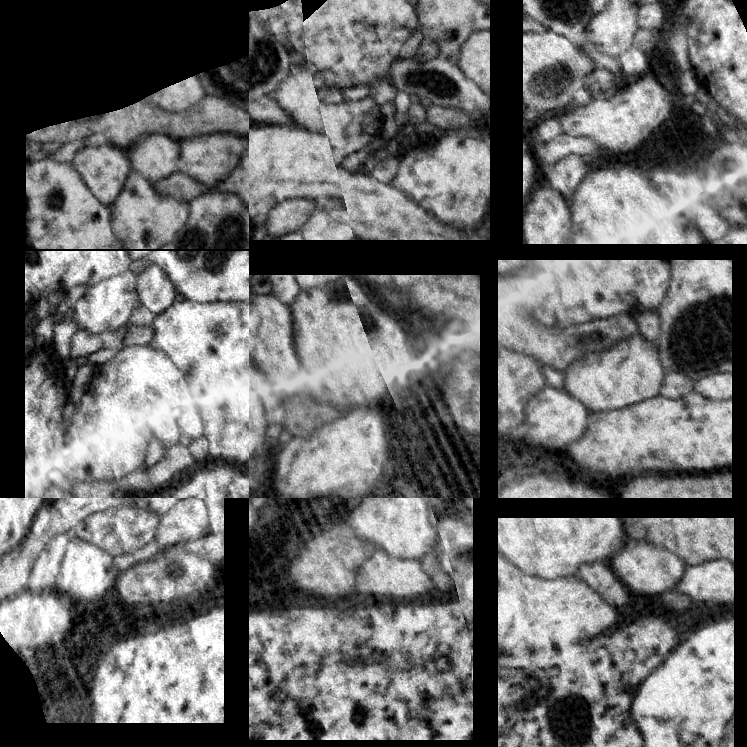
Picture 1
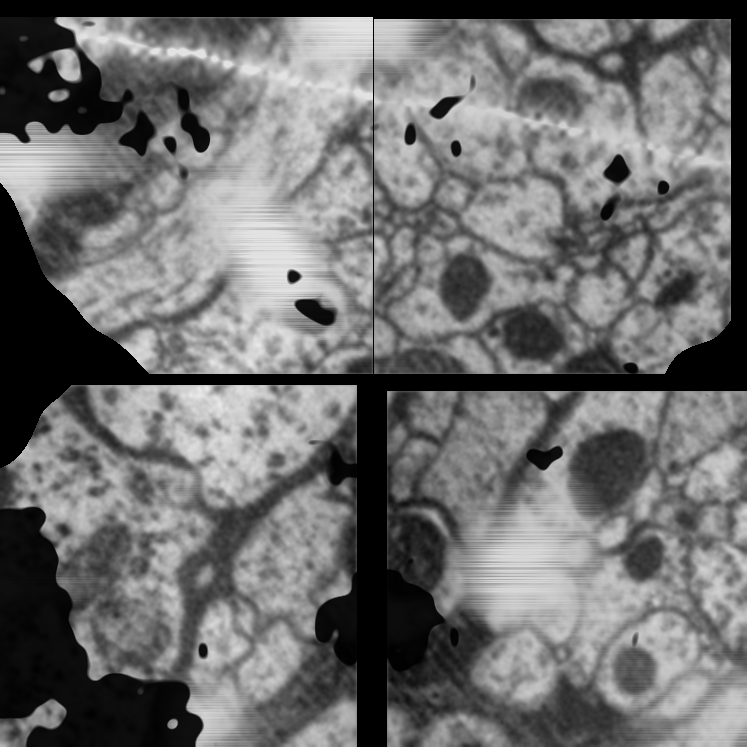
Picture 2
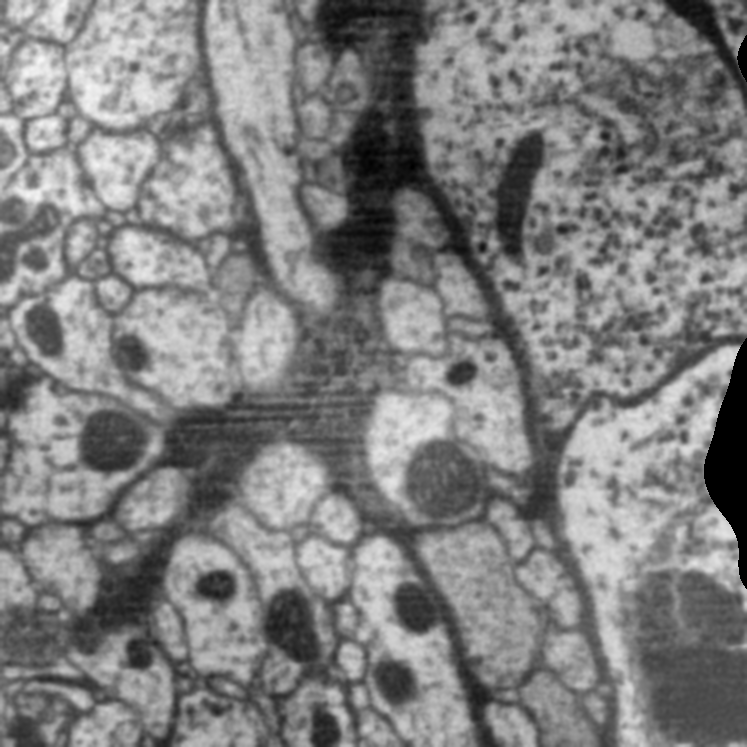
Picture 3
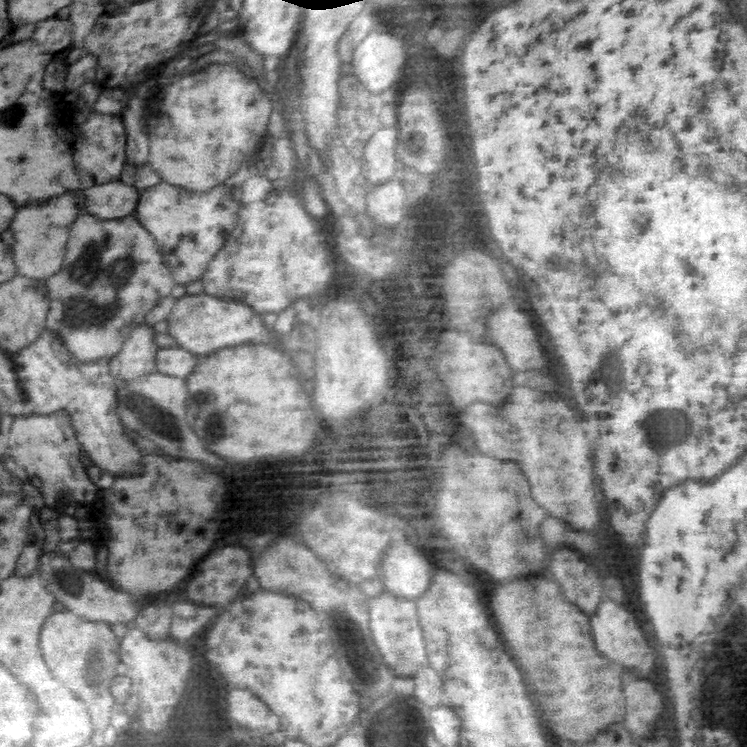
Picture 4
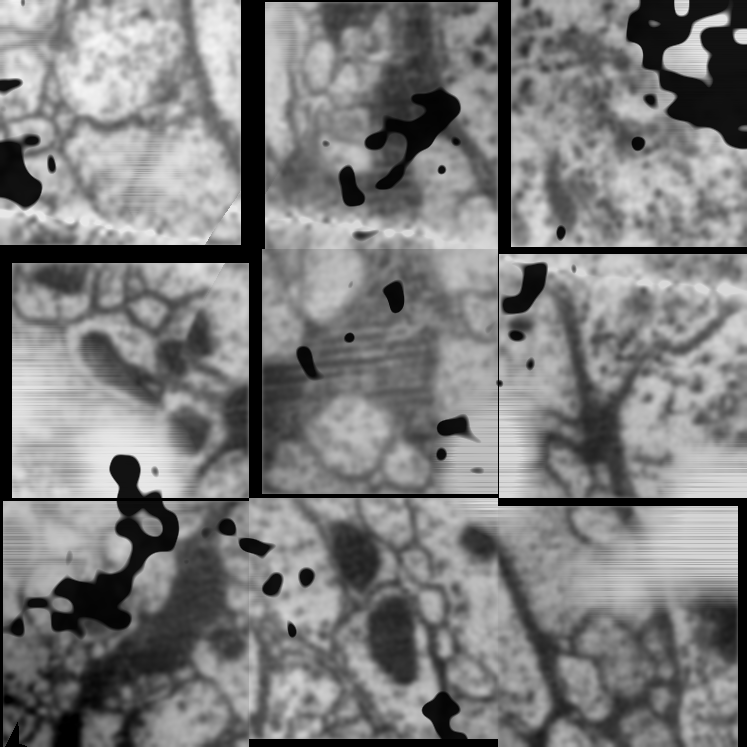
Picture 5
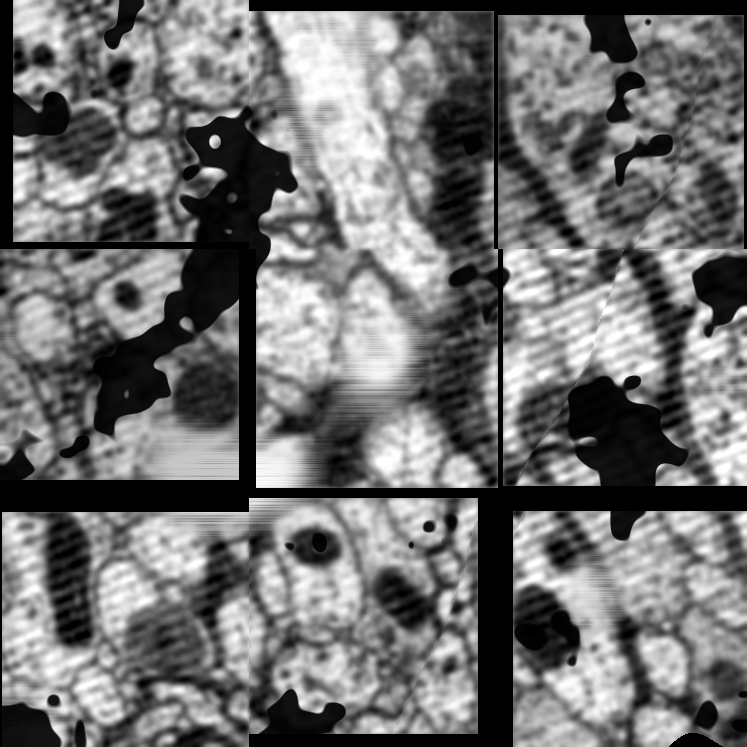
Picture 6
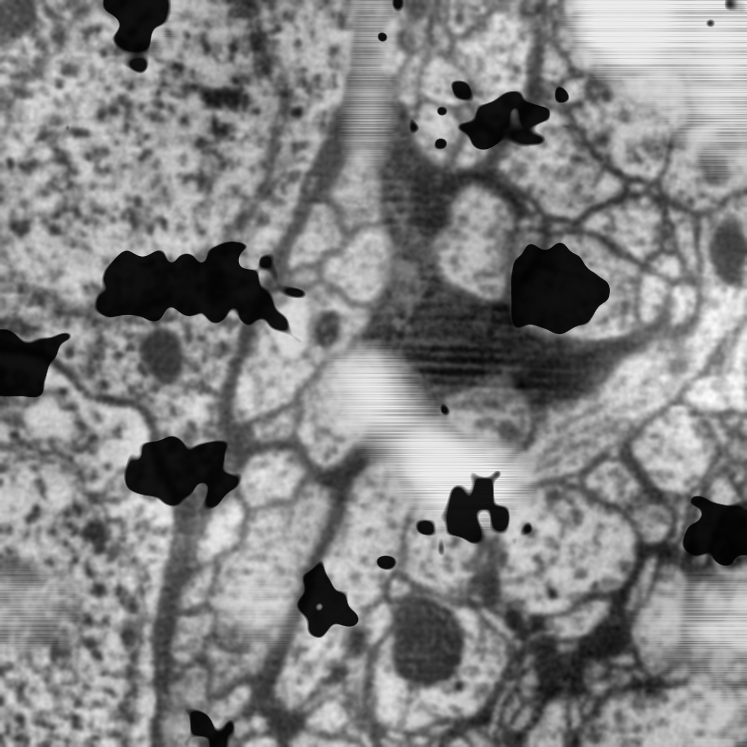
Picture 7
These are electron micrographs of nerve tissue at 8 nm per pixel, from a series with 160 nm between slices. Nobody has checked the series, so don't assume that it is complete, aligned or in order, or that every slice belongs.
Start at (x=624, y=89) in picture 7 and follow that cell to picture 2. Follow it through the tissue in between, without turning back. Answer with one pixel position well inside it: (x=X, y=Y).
(x=365, y=265)

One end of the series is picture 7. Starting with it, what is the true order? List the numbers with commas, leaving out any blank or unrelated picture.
7, 1, 4, 5, 3, 6, 2

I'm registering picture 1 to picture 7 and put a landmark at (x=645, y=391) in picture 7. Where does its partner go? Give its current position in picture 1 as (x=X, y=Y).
(x=418, y=226)

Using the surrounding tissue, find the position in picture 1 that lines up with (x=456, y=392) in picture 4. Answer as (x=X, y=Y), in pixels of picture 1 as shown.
(x=415, y=504)

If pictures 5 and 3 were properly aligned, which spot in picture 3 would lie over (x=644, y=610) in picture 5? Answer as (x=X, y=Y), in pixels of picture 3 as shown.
(x=578, y=669)

